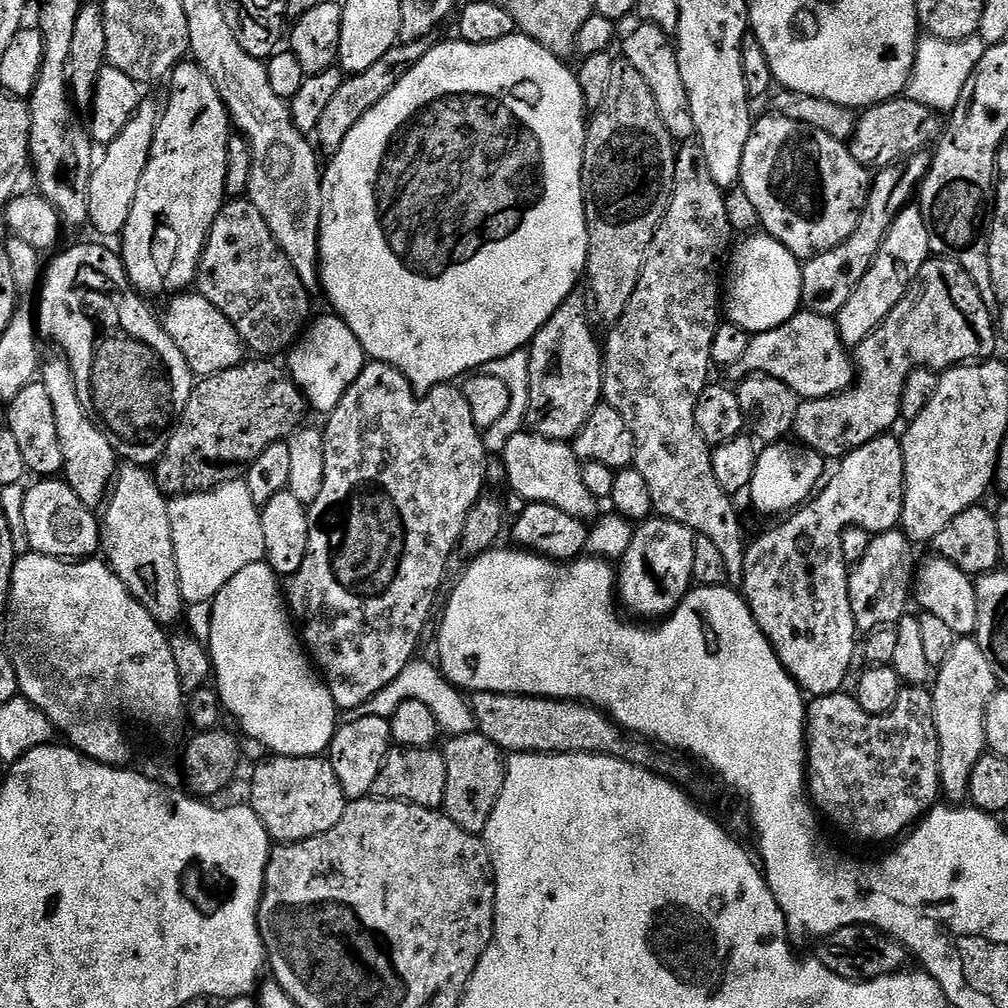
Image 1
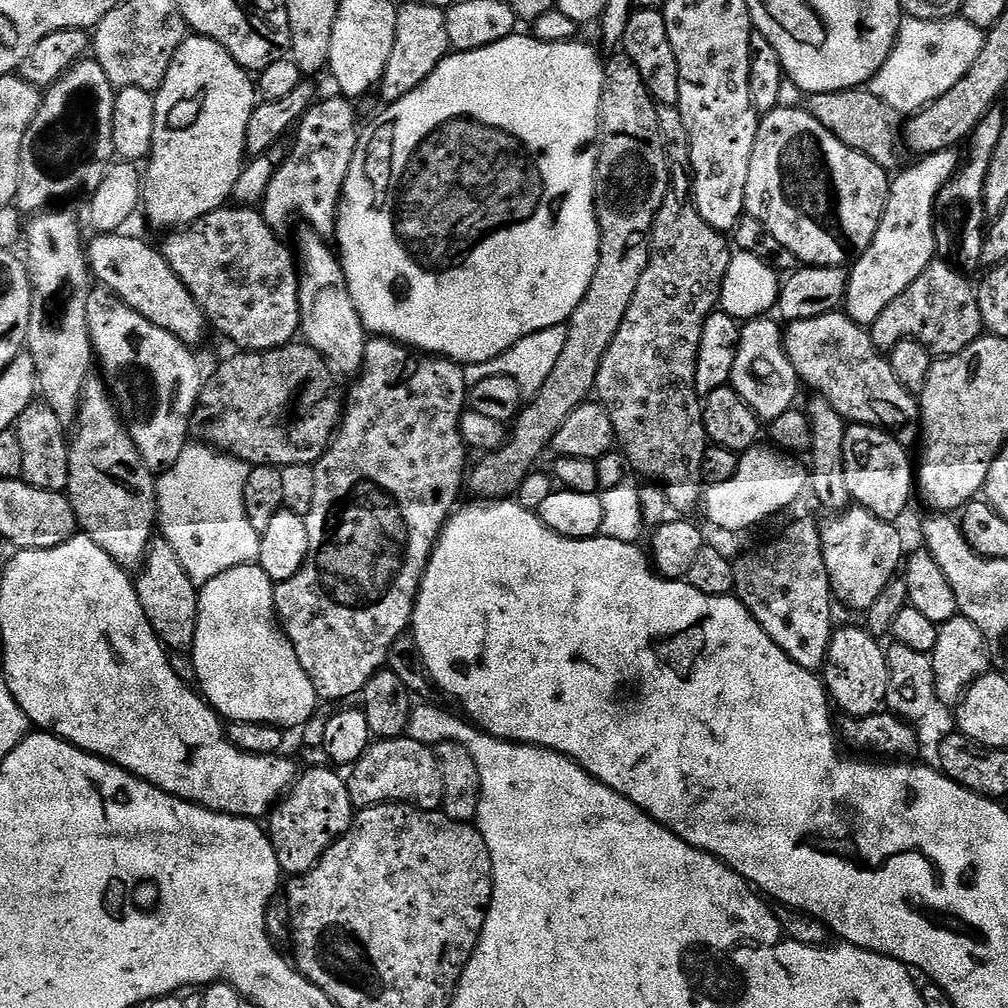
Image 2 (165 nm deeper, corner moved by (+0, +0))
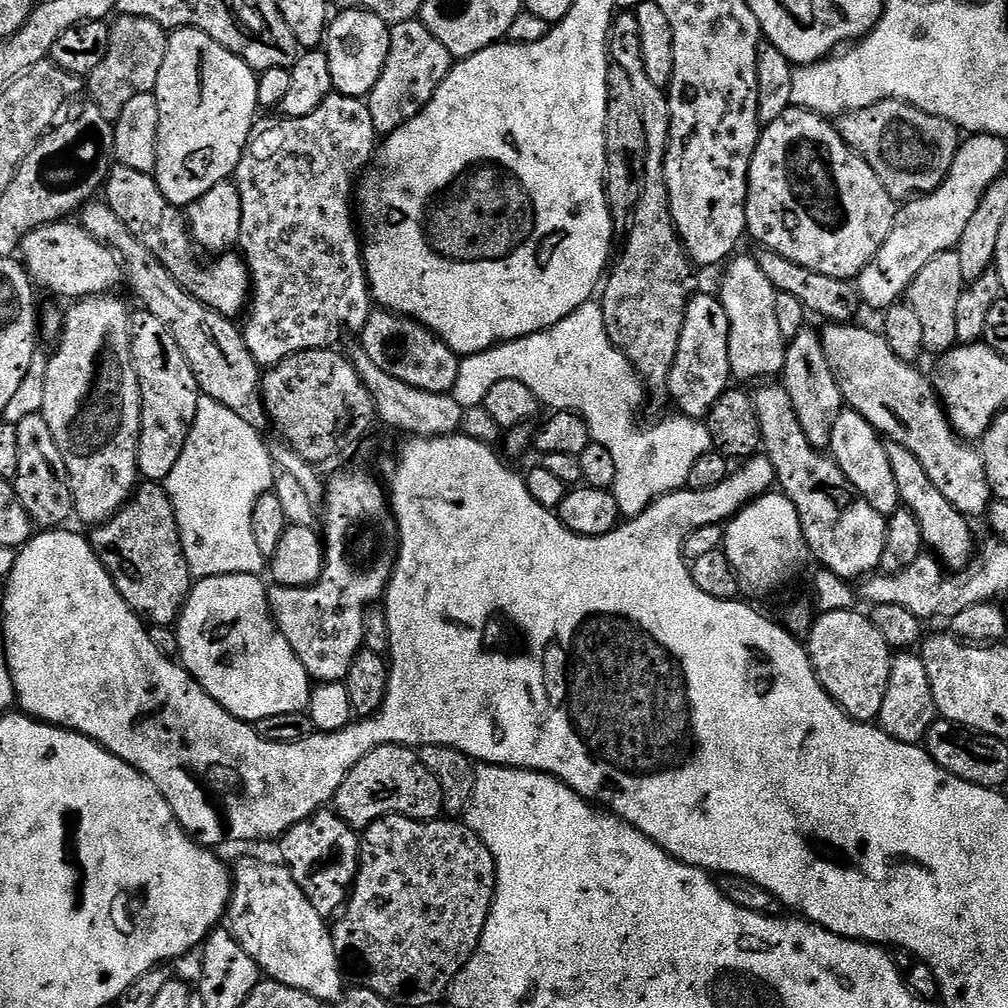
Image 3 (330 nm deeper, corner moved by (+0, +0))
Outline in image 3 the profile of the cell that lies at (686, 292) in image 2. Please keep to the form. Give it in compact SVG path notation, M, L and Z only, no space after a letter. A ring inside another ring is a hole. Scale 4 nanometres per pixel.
M621 11L613 19L612 30L608 33L608 50L611 63L626 70L638 93L642 126L646 126L646 162L644 189L626 228L628 241L624 244L624 253L615 257L602 284L606 334L612 345L631 362L647 391L664 398L668 396L668 375L674 366L678 338L682 338L682 322L686 322L686 306L697 291L696 276L692 273L694 265L688 259L688 251L684 249L672 221L664 173L670 142L670 106L667 91L654 86L646 74L646 66L642 63L642 33L638 31L635 11Z

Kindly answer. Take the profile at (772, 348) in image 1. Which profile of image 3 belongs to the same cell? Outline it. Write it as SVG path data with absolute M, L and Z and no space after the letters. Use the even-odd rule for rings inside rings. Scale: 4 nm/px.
M856 322L829 323L825 327L828 329L820 332L826 362L830 362L830 370L834 370L845 405L862 414L862 418L891 443L906 446L906 450L922 462L922 470L926 470L930 482L934 482L934 487L954 510L969 518L983 517L994 499L986 478L983 455L977 449L975 452L969 441L956 435L931 379L923 376L917 365L902 362L879 331L871 332L858 325Z

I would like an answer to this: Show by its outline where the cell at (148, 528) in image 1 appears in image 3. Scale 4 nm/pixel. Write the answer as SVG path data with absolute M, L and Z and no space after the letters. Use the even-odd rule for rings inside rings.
M116 294L93 296L75 301L69 307L72 309L66 312L64 330L58 337L60 349L57 350L56 357L49 362L48 369L44 372L44 405L42 405L42 411L46 423L50 425L50 434L54 434L54 442L58 442L58 450L62 450L62 462L66 462L75 519L77 521L80 519L82 523L88 524L87 526L103 524L104 521L115 516L132 499L132 494L136 491L138 481L141 479L140 467L138 466L138 450L140 449L140 383L132 365L134 320L128 317L128 308L118 297L119 295Z

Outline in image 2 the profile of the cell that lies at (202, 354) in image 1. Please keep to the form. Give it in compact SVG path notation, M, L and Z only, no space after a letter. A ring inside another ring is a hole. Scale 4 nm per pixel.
M96 234L91 238L92 245L87 245L86 257L87 265L91 275L96 276L113 292L115 299L119 303L124 304L127 308L132 308L138 314L142 314L142 318L149 320L154 326L158 326L162 330L166 330L170 334L174 334L182 343L189 346L195 346L204 336L204 328L206 329L206 317L200 307L196 305L192 296L184 286L180 279L170 270L163 255L159 251L156 252L152 248L147 248L142 241L136 236L124 236L125 234Z

